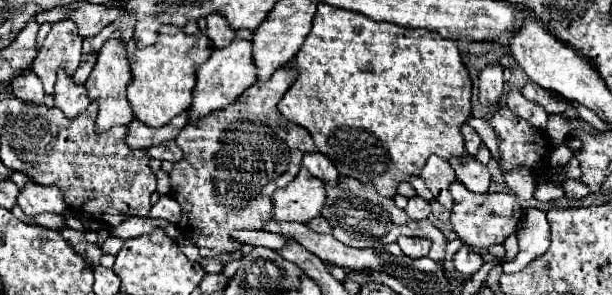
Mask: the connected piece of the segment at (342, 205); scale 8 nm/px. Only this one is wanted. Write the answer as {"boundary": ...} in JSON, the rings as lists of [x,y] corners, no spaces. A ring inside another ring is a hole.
{"boundary":[[[340,177],[340,183],[336,187],[326,185],[328,191],[328,205],[322,213],[334,225],[334,237],[342,241],[348,247],[372,247],[372,241],[380,243],[394,243],[400,235],[410,235],[410,237],[426,237],[432,241],[430,257],[438,263],[444,263],[446,257],[446,237],[444,233],[434,227],[428,219],[414,221],[406,215],[404,209],[398,209],[392,197],[382,197],[374,185],[362,183],[352,177]],[[422,225],[426,225],[426,231],[422,233]]]}

